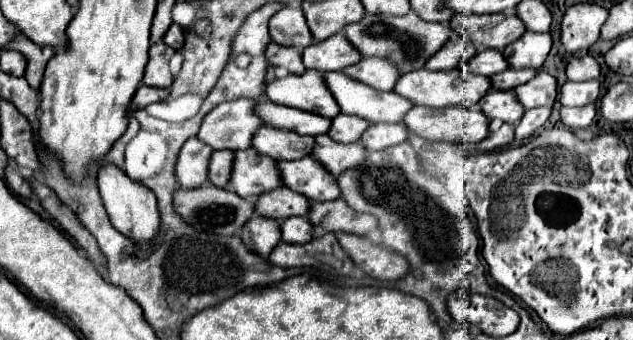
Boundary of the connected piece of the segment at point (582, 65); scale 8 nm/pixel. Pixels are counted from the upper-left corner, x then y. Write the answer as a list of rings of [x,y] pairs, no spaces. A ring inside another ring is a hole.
[[[591,55],[573,57],[565,69],[569,81],[589,81],[599,77],[599,63]]]

